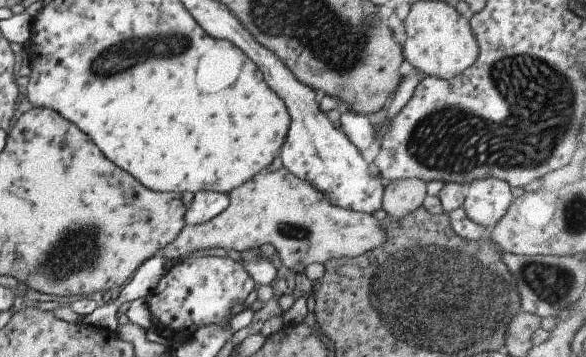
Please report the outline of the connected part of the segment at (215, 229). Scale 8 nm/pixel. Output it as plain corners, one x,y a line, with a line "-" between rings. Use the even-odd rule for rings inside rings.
283,167
275,172
266,172
263,169
242,185
228,192
228,207
215,218
196,225
184,224
180,233
161,250
165,268
180,262
180,256
192,252
192,250
204,250
210,248
222,248
227,252
232,250
240,253
244,249
260,247
271,244
278,253
282,265
291,270
298,262
300,264
327,263
330,258
355,258
367,251
384,245
385,233
376,218
367,213
342,209
329,203
322,193
315,190
307,181
296,178

